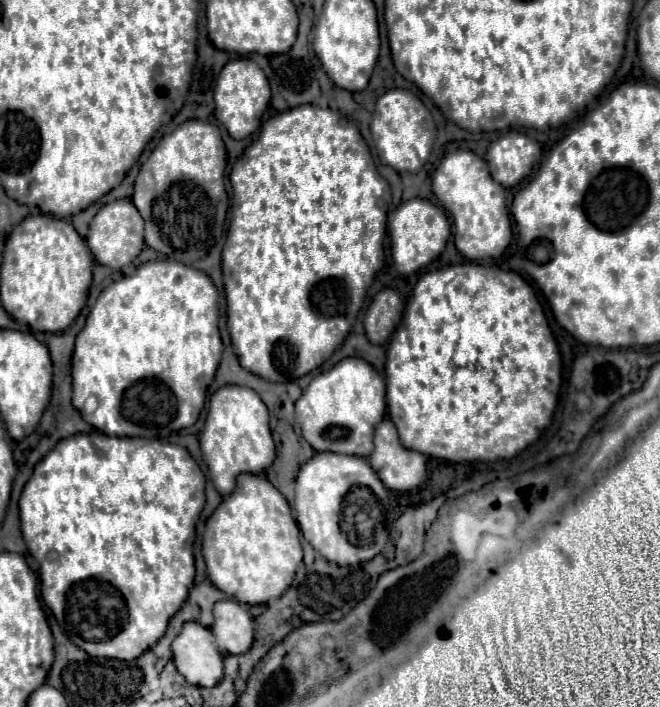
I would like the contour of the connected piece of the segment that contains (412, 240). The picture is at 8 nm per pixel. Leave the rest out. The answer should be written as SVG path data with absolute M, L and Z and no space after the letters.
M414 198L404 204L400 204L388 218L388 234L392 240L392 258L394 266L400 274L412 274L432 262L440 252L444 250L448 236L450 236L450 224L442 208L434 206L428 200Z

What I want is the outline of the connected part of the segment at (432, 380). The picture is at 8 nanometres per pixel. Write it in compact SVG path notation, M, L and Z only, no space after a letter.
M474 262L428 271L414 286L402 324L404 340L388 344L386 400L406 448L450 462L508 460L538 440L556 408L560 352L532 286L520 274Z

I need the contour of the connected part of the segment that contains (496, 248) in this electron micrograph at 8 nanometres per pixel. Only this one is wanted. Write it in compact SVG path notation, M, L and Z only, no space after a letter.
M456 150L448 154L432 176L432 192L452 220L454 244L464 258L498 258L506 250L512 240L512 228L504 188L494 182L480 156L470 150Z

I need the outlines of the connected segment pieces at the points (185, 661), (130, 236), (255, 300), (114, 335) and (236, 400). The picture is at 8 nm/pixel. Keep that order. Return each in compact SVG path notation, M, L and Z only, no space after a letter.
M186 622L172 642L174 664L188 684L212 688L224 674L222 654L218 652L210 628Z
M114 200L104 204L98 214L90 222L90 230L86 236L88 248L92 250L94 258L110 268L124 268L132 264L132 260L144 248L144 220L140 218L136 206L130 200Z
M304 104L286 112L275 114L262 126L262 132L256 142L252 142L250 148L238 158L230 172L230 184L232 184L232 218L228 228L228 242L222 250L222 274L224 291L227 300L227 327L230 334L234 354L238 356L238 362L242 368L250 370L252 374L270 380L270 382L292 382L314 368L318 368L322 362L326 362L332 352L344 342L346 334L350 332L358 310L364 304L364 296L368 286L374 280L374 274L382 266L382 240L386 236L386 210L378 206L378 198L384 194L386 182L378 174L372 154L368 150L368 144L360 136L360 130L354 120L348 118L348 122L340 116L340 112L334 112L330 108L320 108L312 104Z
M171 258L152 260L142 264L132 276L124 276L104 288L92 306L84 328L76 336L71 362L72 404L88 424L108 436L142 436L166 442L172 432L190 428L198 420L220 356L218 290L208 274Z
M222 386L210 398L210 408L200 432L202 458L210 478L222 496L234 490L234 480L240 472L262 474L274 462L274 440L268 428L268 408L262 398L246 386Z

